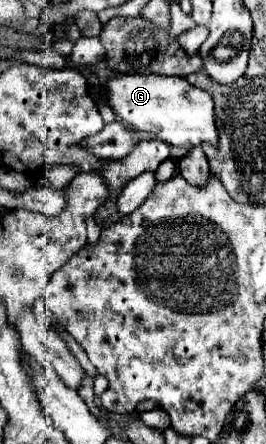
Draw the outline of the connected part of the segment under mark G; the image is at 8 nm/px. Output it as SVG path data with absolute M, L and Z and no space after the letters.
M119 75L105 83L99 91L101 99L113 109L129 129L149 133L173 147L201 147L201 143L217 145L217 129L211 95L193 87L183 77L167 75Z

